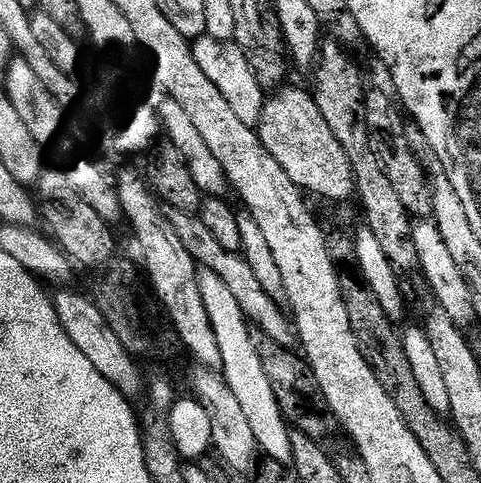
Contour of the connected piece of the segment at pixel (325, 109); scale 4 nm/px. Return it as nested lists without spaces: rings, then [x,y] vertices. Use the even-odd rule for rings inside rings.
[[[327,40],[322,43],[321,53],[317,59],[315,70],[315,87],[313,93],[317,107],[325,121],[329,124],[333,135],[341,140],[341,146],[353,164],[357,196],[363,200],[363,208],[367,212],[366,227],[376,234],[386,256],[399,272],[411,270],[419,266],[417,248],[414,247],[413,218],[407,213],[405,204],[401,204],[401,196],[389,184],[389,176],[385,172],[382,160],[371,142],[371,129],[367,124],[367,91],[363,86],[363,74],[359,66],[347,54],[338,41]]]

